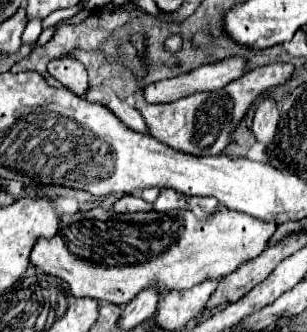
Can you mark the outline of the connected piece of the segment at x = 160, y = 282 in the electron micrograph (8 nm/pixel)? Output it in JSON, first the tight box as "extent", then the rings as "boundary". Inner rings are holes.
{"extent":[31,208,277,306],"boundary":[[[93,208],[93,210],[79,210],[75,214],[63,214],[61,216],[61,226],[59,226],[59,232],[57,236],[53,236],[51,240],[37,240],[33,252],[31,252],[31,264],[39,266],[43,272],[47,274],[53,274],[53,276],[59,276],[63,278],[69,286],[71,286],[71,292],[73,296],[77,298],[95,298],[95,300],[107,300],[107,302],[113,302],[113,304],[119,304],[119,306],[125,306],[127,302],[131,302],[139,292],[143,292],[145,288],[151,288],[155,286],[161,294],[163,292],[169,292],[169,290],[185,290],[185,288],[193,288],[193,284],[199,284],[201,280],[211,280],[211,278],[221,278],[221,276],[227,276],[229,272],[233,272],[233,268],[237,268],[239,264],[259,256],[265,248],[267,248],[267,240],[273,236],[277,224],[275,222],[263,222],[263,220],[257,220],[253,216],[247,216],[247,214],[241,214],[241,212],[233,212],[229,208],[219,208],[213,218],[209,218],[207,222],[201,222],[197,220],[191,212],[137,212],[137,214],[117,214],[113,210],[105,210],[105,208]]]}

